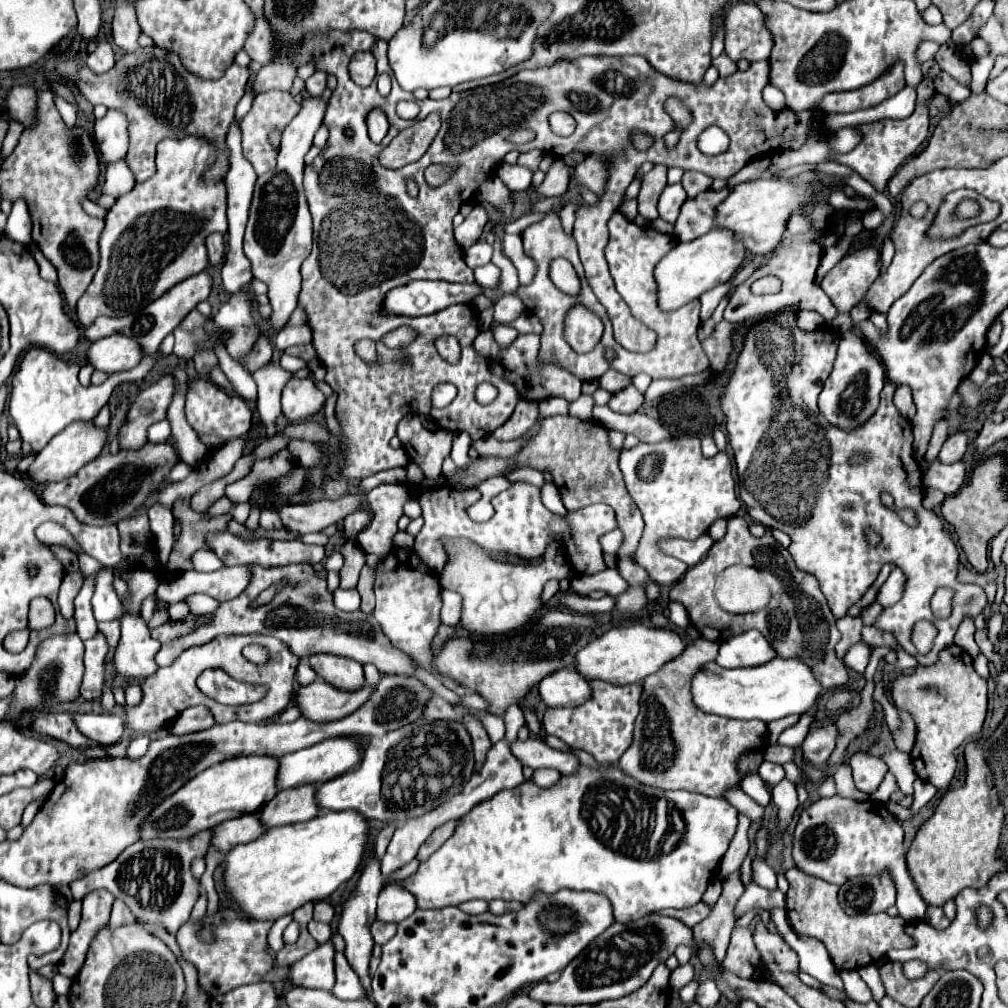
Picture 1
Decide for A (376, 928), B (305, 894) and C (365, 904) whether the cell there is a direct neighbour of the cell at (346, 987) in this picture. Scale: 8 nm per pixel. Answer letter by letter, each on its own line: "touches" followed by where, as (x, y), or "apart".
A: apart
B: apart
C: touches (355, 974)

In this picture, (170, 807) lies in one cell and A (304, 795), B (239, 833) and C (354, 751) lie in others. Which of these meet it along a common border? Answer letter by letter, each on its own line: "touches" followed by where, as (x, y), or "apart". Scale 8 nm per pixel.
A: touches (268, 802)
B: touches (234, 818)
C: touches (277, 774)

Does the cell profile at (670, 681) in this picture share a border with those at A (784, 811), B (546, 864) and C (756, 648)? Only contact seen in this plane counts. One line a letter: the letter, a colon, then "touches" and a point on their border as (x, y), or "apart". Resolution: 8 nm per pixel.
A: apart
B: touches (664, 788)
C: touches (718, 651)

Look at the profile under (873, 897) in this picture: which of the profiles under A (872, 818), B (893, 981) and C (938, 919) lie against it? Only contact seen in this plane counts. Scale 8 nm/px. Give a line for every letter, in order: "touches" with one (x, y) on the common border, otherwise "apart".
A: touches (877, 875)
B: apart
C: apart

